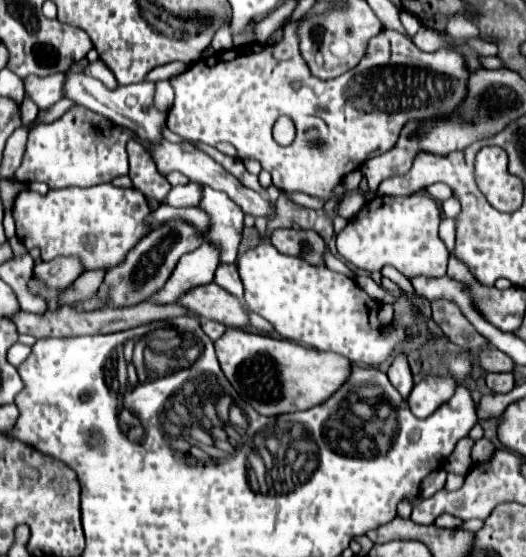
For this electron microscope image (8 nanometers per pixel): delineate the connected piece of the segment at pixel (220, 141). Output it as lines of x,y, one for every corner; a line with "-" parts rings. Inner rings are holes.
290,22
290,24
284,26
284,38
282,38
280,44
258,44
258,42
254,42
254,44
246,44
246,46
236,46
236,48
232,48
232,50
228,50
228,52
216,52
212,58
202,58
202,60
198,60
196,64
188,66
186,72
182,72
182,74
170,78
170,84
172,84
174,92
176,92
176,98
174,98
174,104
172,104
170,112
168,112
166,124
168,124
168,128
170,128
174,134
182,136
184,140
210,144
210,146
214,146
216,150
220,150
220,152
224,152
224,154
228,154
228,156
232,156
232,158
240,158
240,160
256,158
256,160
262,164
262,168
268,170
268,172
272,174
272,182
274,182
274,186
280,188
280,190
286,190
286,192
300,190
300,192
310,194
310,196
314,196
314,198
320,198
320,200
324,200
324,202
336,198
338,216
350,220
350,218
354,218
364,207
364,204
366,204
364,194
358,192
357,194
338,196
338,194
334,194
334,188
342,182
342,178
344,178
348,172
352,172
356,166
360,166
366,158
372,158
372,154
378,156
378,154
382,154
382,152
388,152
388,150
396,144
398,134
400,134
400,128
402,128
408,120
434,118
436,114
438,114
438,116
448,116
452,110
456,110
456,108
462,104
464,96
466,96
468,70
466,70
466,64
464,64
462,56
460,56
454,48
442,48
442,50
436,50
434,54
420,52
420,58
410,58
410,48
404,48
402,38
398,40
398,32
386,32
386,30
384,30
384,32
380,32
380,36
374,36
374,38
368,42
368,54
364,54
364,60
362,60
360,64
356,64
356,68
344,72
342,76
338,76
338,78
334,78
334,80
320,80
320,78
312,76
312,72
310,72
308,66
304,64
304,58
300,56
300,44
298,44
298,40
296,40
296,24
300,24
300,22
-
282,114
290,116
290,118
294,120
294,124
296,124
296,138
294,138
294,142
292,142
290,146
286,146
286,148
284,148
284,146
276,146
276,142
272,140
272,132
270,132
274,120
278,120
278,116
282,116

